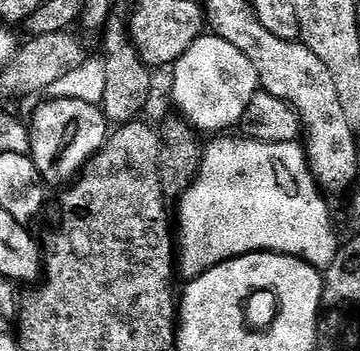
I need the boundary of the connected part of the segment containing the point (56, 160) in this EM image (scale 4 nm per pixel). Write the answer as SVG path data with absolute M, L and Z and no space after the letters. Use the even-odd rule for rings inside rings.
M68 96L40 105L30 121L29 131L32 148L30 157L47 185L54 188L67 185L83 171L89 159L107 142L110 123L99 105Z

